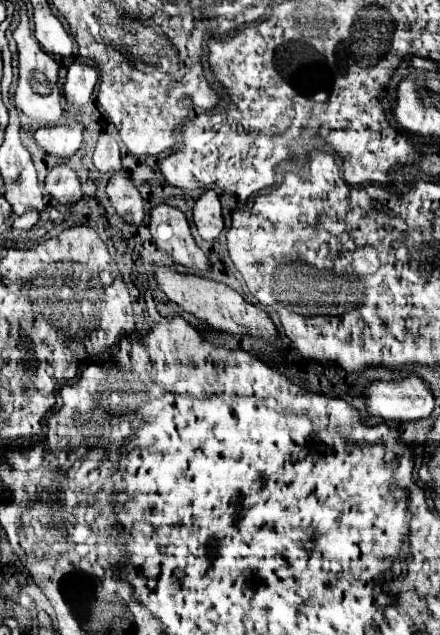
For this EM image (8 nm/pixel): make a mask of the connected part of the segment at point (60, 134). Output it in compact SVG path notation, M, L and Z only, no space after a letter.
M50 126L34 132L34 140L52 158L72 158L82 146L82 126Z

